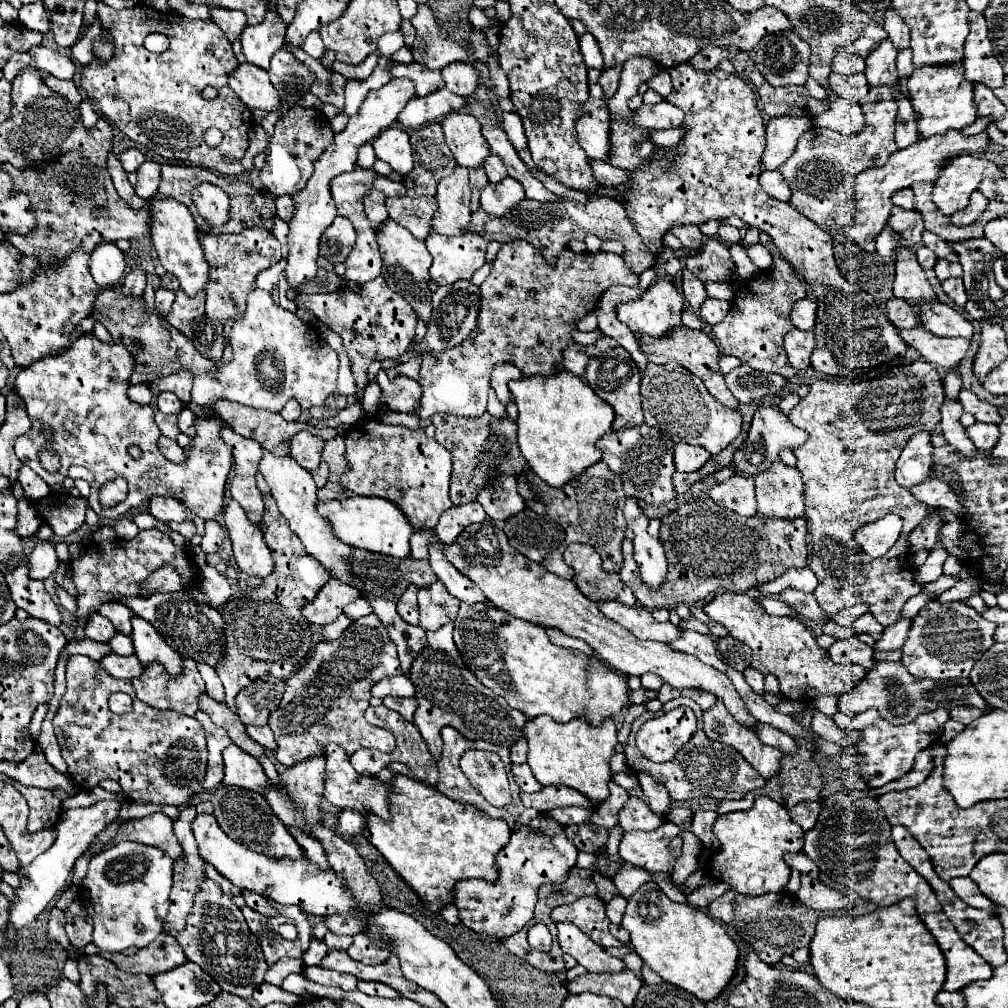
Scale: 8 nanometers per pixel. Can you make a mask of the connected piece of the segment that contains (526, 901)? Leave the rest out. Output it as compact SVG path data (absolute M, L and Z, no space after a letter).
M539 815L529 825L511 835L511 841L497 853L495 861L499 871L497 881L457 881L453 891L453 905L459 909L459 919L463 927L479 935L485 935L491 941L503 941L505 937L511 937L529 923L541 885L557 885L565 881L569 869L575 867L577 847L571 841L567 841L563 827L557 821L549 819L547 815Z

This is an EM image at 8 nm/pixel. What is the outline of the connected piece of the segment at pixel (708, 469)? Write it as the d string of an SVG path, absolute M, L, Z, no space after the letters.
M709 461L703 469L691 473L691 475L685 475L685 473L675 473L673 475L673 487L675 487L675 493L685 493L693 483L701 481L707 473L713 473L715 471L715 465Z

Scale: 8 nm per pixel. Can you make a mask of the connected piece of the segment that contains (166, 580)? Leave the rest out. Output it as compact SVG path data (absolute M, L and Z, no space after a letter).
M161 565L161 569L157 569L157 573L151 573L145 581L143 587L145 593L141 593L141 597L149 597L155 593L173 593L173 591L181 591L181 577L177 577L177 571L173 571L171 565Z

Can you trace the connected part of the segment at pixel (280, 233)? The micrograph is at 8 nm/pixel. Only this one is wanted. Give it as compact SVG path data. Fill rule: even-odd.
M275 215L275 225L273 225L273 229L271 229L271 233L279 239L279 243L282 245L282 255L284 259L288 256L288 247L287 247L287 233L288 233L288 224L285 221L281 221L277 215Z

